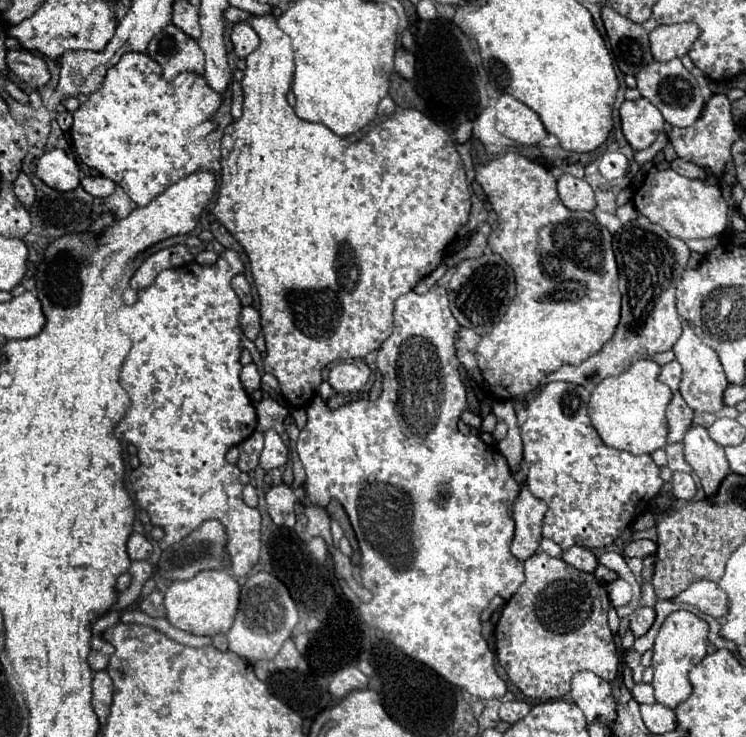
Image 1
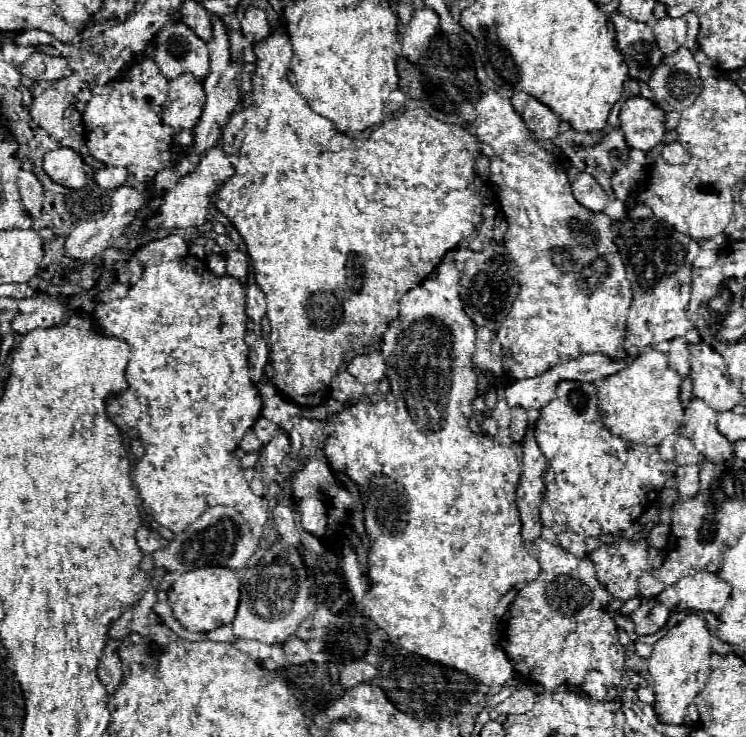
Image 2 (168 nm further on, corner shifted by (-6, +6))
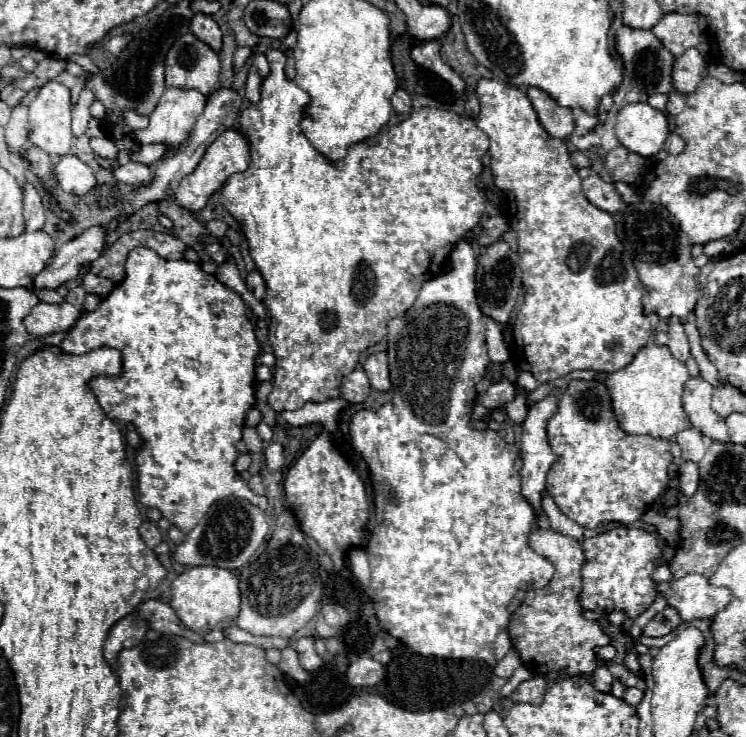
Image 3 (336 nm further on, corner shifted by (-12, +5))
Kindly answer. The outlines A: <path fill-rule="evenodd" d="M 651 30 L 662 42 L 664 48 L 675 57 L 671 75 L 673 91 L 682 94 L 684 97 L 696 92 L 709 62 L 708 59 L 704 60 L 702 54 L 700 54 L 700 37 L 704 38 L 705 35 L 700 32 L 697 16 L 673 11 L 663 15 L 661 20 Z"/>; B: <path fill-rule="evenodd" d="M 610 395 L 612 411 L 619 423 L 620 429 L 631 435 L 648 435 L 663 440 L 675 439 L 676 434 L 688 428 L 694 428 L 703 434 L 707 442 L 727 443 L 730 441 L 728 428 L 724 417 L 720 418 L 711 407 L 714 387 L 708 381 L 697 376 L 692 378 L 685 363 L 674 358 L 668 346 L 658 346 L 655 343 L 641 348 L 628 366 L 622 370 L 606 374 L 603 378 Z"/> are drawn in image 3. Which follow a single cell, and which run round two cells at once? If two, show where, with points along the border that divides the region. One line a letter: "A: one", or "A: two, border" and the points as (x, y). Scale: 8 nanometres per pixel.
A: two, border (699, 48), (690, 47), (675, 57)
B: two, border (691, 377), (684, 383), (682, 394), (682, 406), (691, 427)

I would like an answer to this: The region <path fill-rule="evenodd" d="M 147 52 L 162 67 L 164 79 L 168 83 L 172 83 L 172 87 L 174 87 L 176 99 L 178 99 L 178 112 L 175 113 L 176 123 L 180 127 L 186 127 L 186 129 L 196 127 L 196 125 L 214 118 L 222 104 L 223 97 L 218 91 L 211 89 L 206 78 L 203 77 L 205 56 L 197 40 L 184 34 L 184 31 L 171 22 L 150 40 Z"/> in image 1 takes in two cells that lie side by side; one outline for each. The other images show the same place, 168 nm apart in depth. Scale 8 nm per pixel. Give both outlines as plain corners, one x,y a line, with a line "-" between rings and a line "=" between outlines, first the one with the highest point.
172,22
150,40
147,52
160,64
168,83
184,71
204,74
205,56
197,40
184,34
=
194,71
179,73
172,81
172,87
178,99
175,116
180,127
196,127
214,118
222,104
222,94
211,89
206,78

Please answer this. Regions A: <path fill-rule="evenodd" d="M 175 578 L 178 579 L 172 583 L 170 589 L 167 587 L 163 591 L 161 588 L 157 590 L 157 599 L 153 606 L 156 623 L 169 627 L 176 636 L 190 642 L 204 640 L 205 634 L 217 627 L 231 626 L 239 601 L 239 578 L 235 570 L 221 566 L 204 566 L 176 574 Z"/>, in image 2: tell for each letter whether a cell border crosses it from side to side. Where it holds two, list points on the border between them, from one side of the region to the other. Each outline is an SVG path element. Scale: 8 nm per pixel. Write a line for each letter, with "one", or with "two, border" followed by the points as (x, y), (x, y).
A: two, border (166, 589), (166, 599), (171, 608), (173, 618), (188, 630), (204, 634)

